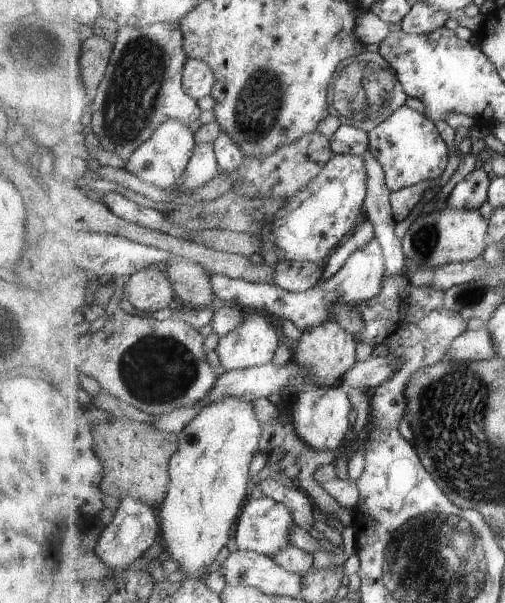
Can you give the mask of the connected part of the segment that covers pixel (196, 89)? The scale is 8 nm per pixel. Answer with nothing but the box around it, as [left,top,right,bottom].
[183,57,217,99]

